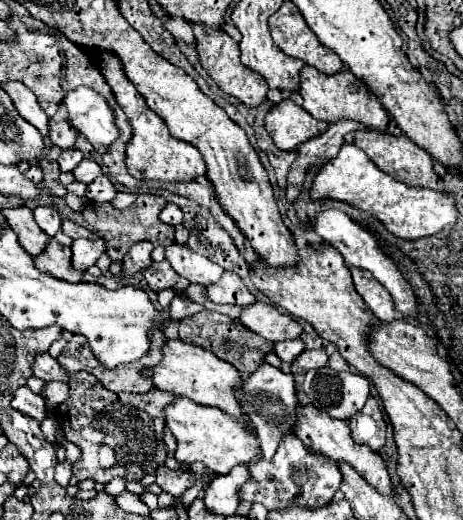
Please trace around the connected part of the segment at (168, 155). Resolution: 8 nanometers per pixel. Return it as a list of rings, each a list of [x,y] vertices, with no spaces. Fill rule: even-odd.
[[[112,52],[92,54],[92,66],[108,82],[118,106],[124,110],[124,114],[132,126],[132,138],[126,144],[126,166],[134,178],[162,180],[162,182],[172,182],[172,180],[186,182],[186,180],[194,180],[196,176],[206,172],[202,154],[196,152],[192,144],[172,138],[172,134],[168,134],[168,126],[164,126],[164,120],[154,110],[148,108],[142,94],[132,86],[132,82],[128,82],[128,78],[124,74],[124,66],[120,66],[120,58],[116,58]]]

